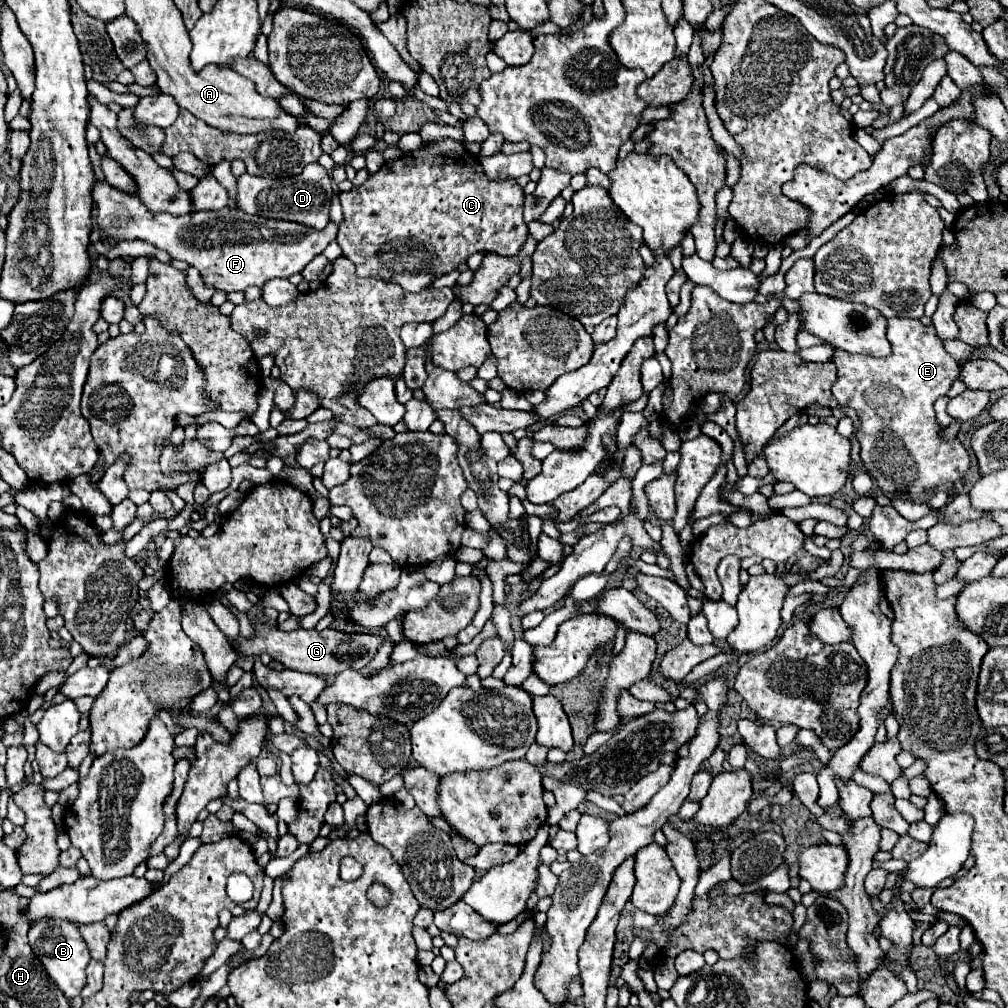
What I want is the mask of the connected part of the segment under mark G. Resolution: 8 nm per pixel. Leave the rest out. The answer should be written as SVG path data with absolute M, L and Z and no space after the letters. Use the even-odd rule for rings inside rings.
M254 623L254 629L256 633L252 639L240 637L238 645L234 647L246 655L262 655L268 651L272 659L280 661L288 669L326 675L326 677L334 677L340 671L350 669L350 667L360 671L362 667L366 667L372 661L372 657L378 653L378 647L382 645L382 637L366 635L366 633L340 633L332 629L324 629L324 631L296 629L290 633L284 633L284 631L278 631L276 627L268 627L262 623Z

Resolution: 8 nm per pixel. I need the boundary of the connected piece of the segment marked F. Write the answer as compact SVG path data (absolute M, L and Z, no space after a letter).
M96 183L92 189L96 205L96 223L116 241L142 239L166 251L172 259L180 259L200 271L206 287L224 293L244 291L250 285L264 287L274 277L290 277L300 273L330 241L336 239L338 227L328 223L324 231L314 231L300 223L276 221L256 215L246 215L240 209L224 207L220 211L196 211L182 217L170 213L152 213L136 195L116 191L108 183Z

